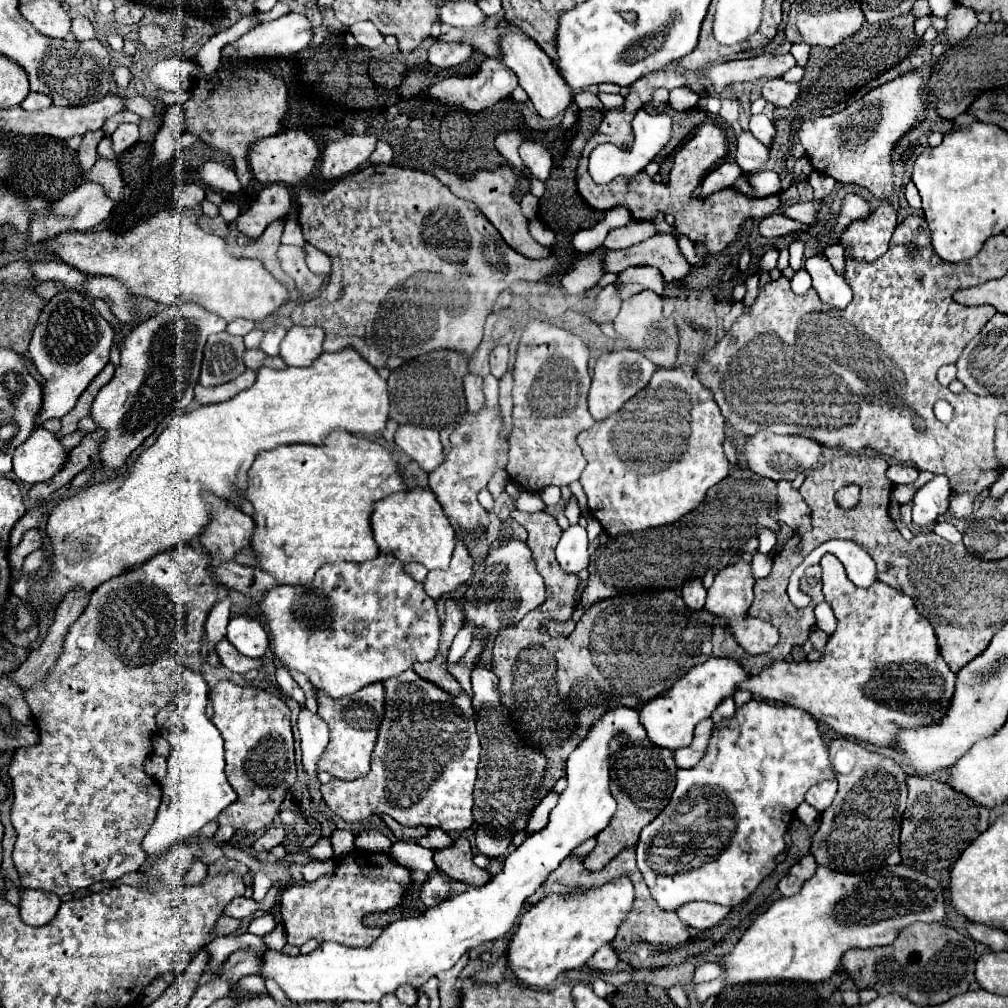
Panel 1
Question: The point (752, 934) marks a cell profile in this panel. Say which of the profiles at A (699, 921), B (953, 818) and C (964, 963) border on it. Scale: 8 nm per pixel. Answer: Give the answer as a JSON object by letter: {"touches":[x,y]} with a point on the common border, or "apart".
{"A":"apart","B":{"touches":[917,869]},"C":{"touches":[891,942]}}

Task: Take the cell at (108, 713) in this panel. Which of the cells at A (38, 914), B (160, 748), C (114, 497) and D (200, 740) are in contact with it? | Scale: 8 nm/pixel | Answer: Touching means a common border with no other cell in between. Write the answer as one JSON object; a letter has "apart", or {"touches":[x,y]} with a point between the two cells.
{"A":{"touches":[42,891]},"B":{"touches":[151,742]},"C":{"touches":[161,551]},"D":{"touches":[153,820]}}

